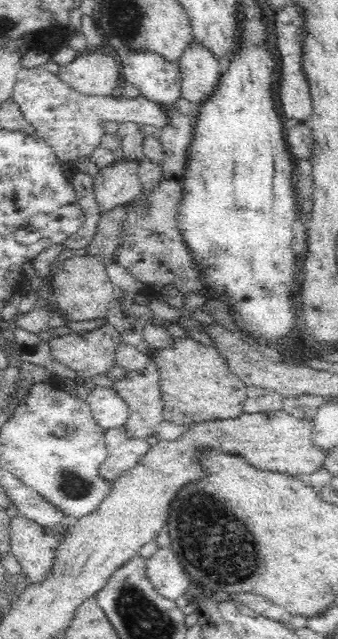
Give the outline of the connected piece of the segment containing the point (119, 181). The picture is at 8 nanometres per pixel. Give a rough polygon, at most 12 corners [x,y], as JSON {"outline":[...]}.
{"outline":[[117,160],[94,177],[102,213],[142,191],[140,162]]}

